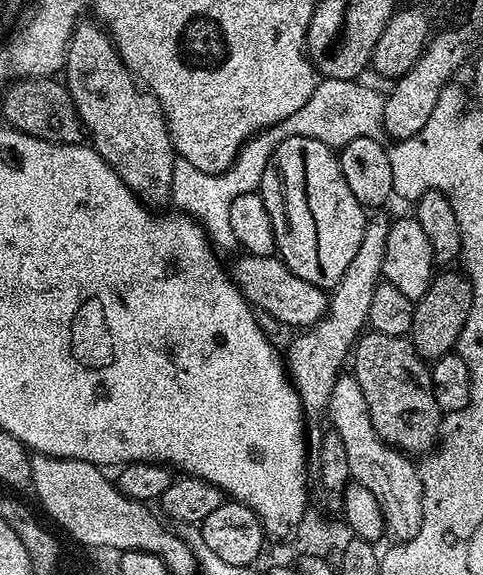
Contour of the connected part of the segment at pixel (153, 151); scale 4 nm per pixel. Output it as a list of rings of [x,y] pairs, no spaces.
[[[82,21],[73,30],[69,42],[69,52],[63,68],[63,82],[75,109],[79,113],[81,123],[85,126],[88,142],[119,173],[122,181],[136,193],[138,199],[150,209],[161,209],[164,203],[170,202],[171,173],[175,152],[169,136],[169,126],[165,120],[159,101],[139,82],[136,75],[125,66],[119,57],[117,47],[109,37],[108,31],[100,22]]]

